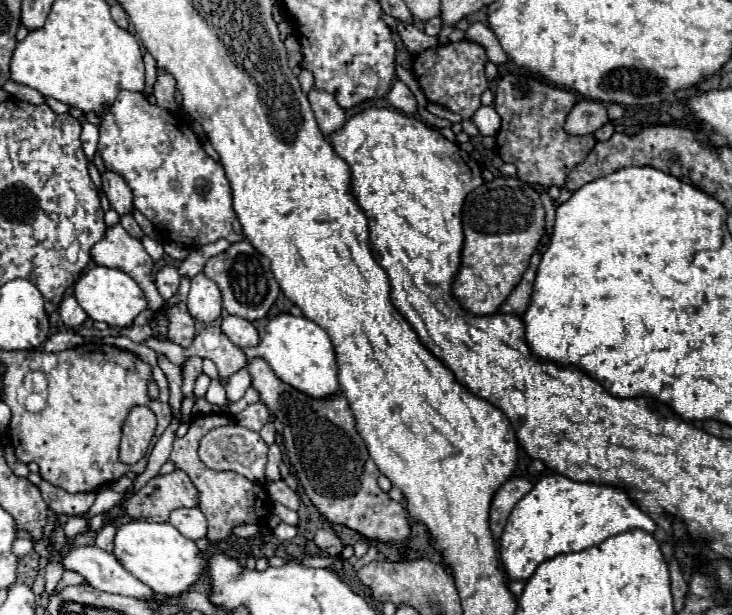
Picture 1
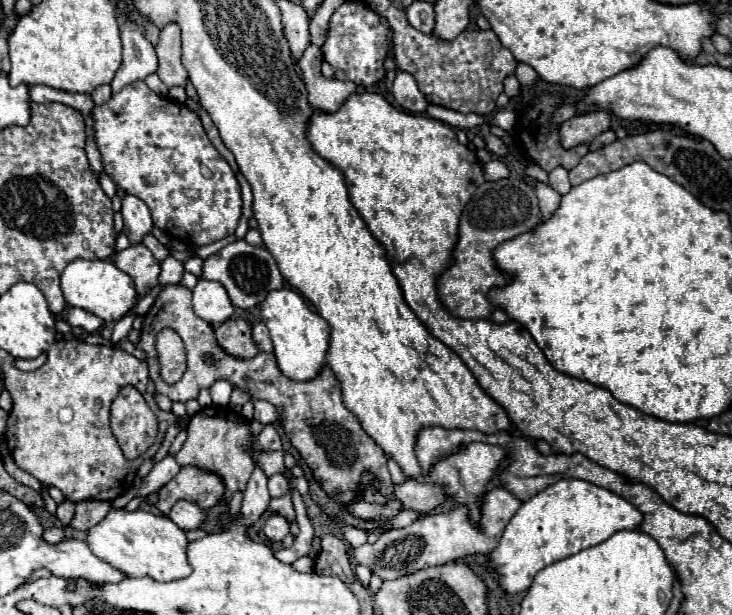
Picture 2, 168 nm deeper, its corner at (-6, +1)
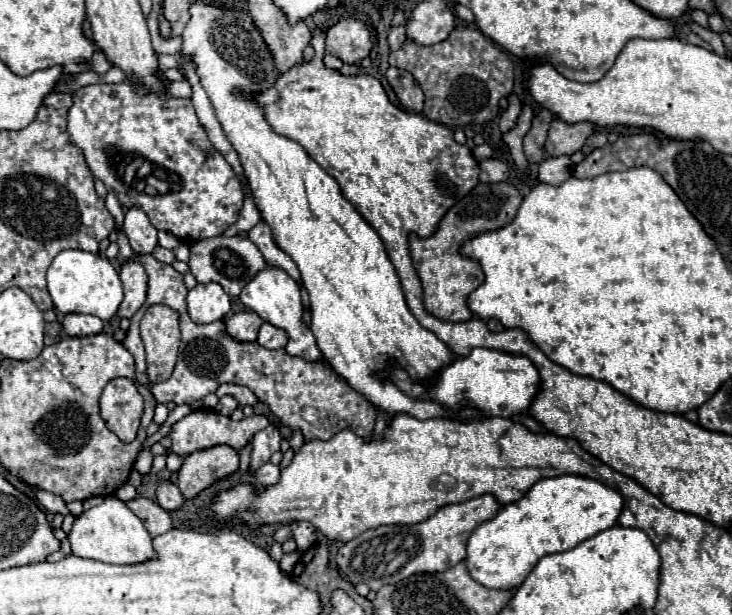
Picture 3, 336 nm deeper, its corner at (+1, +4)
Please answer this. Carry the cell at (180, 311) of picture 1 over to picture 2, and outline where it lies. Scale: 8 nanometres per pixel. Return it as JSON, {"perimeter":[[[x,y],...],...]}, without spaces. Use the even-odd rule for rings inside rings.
{"perimeter":[[[180,284],[168,286],[158,294],[156,302],[144,316],[142,338],[136,346],[148,354],[146,362],[150,368],[150,378],[156,384],[156,390],[160,394],[166,394],[172,402],[176,402],[176,400],[186,402],[190,398],[196,398],[202,388],[210,388],[210,384],[220,378],[246,390],[256,400],[272,402],[276,406],[276,410],[280,412],[280,424],[282,424],[286,436],[290,438],[292,446],[300,452],[302,460],[308,464],[308,468],[312,470],[312,474],[314,474],[316,482],[322,486],[322,490],[328,496],[338,496],[346,490],[350,490],[354,494],[354,498],[348,504],[344,504],[344,508],[352,516],[362,518],[362,520],[386,522],[402,510],[400,500],[394,496],[394,484],[390,480],[388,460],[386,460],[384,452],[374,444],[374,440],[362,430],[356,416],[344,406],[340,382],[336,380],[330,366],[324,366],[320,376],[314,380],[294,382],[278,370],[274,354],[258,352],[250,360],[238,360],[238,358],[222,352],[222,348],[218,348],[218,344],[214,340],[212,326],[194,314],[192,292]],[[162,328],[172,328],[174,332],[178,332],[184,342],[184,348],[186,348],[188,368],[176,384],[166,384],[160,376],[160,362],[158,362],[158,354],[156,354],[156,336],[158,336],[158,332],[162,332]],[[364,472],[372,474],[374,488],[386,498],[384,504],[372,504],[372,502],[364,500],[364,490],[362,490]]]}

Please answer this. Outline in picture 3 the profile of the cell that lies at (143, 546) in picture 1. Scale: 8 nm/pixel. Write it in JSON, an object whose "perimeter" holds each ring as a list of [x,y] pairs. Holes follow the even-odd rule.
{"perimeter":[[[107,497],[101,505],[79,513],[73,521],[71,531],[67,533],[67,539],[71,543],[73,555],[103,561],[103,563],[131,565],[131,563],[147,561],[147,557],[155,557],[155,551],[151,545],[153,539],[143,527],[141,519],[123,501],[115,497]]]}

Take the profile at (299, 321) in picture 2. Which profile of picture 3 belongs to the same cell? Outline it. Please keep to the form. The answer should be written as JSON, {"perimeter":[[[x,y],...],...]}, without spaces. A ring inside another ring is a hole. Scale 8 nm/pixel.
{"perimeter":[[[265,265],[265,269],[261,269],[239,293],[239,299],[245,307],[249,307],[251,311],[259,313],[267,323],[281,327],[287,331],[289,335],[289,343],[287,343],[287,353],[297,355],[305,361],[319,361],[321,359],[321,351],[315,343],[315,337],[311,333],[309,327],[303,325],[301,315],[303,315],[303,305],[301,305],[301,295],[299,295],[299,285],[295,283],[295,279],[281,267],[273,267],[273,265]]]}

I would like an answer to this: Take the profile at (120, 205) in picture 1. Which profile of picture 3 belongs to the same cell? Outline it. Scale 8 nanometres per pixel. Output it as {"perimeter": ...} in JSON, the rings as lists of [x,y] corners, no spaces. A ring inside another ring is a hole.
{"perimeter":[[[129,209],[125,215],[125,233],[135,253],[153,253],[157,243],[157,229],[141,209]]]}

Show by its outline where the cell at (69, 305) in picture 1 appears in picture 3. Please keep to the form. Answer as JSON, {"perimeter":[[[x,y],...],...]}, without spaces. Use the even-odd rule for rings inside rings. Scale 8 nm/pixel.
{"perimeter":[[[65,315],[63,317],[63,331],[69,337],[83,337],[83,335],[97,335],[103,329],[103,321],[95,315]]]}

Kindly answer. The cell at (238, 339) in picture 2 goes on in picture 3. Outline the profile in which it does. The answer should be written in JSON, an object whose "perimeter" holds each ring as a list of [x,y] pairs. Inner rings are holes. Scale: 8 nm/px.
{"perimeter":[[[243,311],[225,319],[227,333],[237,341],[255,341],[259,327],[265,323],[255,311]]]}

